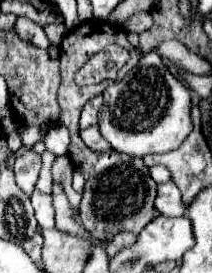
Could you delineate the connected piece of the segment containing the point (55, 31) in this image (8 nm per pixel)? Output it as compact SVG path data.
M51 23L51 25L45 25L43 29L45 29L45 33L47 33L49 41L53 41L55 45L59 45L59 43L61 43L61 39L63 39L63 35L67 33L67 29L65 29L63 25L57 25L57 23Z

